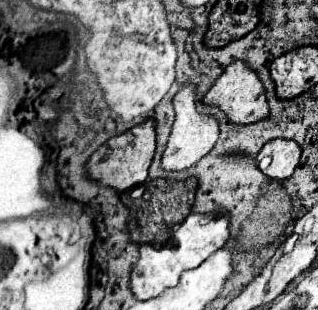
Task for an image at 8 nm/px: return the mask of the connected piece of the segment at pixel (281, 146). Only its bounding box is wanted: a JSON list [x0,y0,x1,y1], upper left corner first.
[256,139,302,179]

